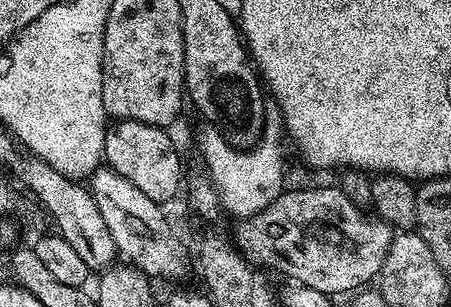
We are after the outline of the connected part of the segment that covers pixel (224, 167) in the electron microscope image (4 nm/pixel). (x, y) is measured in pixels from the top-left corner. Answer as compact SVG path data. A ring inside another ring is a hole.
M204 127L195 144L203 159L205 174L219 195L219 207L224 213L236 216L236 221L248 220L265 210L285 190L283 184L283 160L279 157L279 136L270 130L264 131L249 148L235 148L222 132L214 127Z

